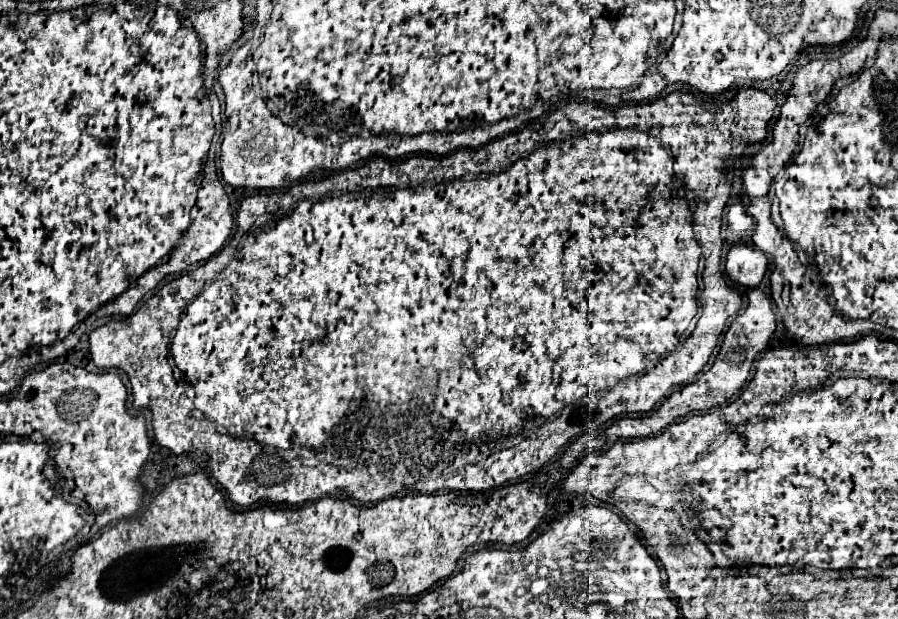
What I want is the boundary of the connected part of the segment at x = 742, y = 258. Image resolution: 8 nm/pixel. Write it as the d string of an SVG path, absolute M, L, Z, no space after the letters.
M734 245L726 255L726 275L732 283L758 287L768 269L768 257L746 245Z

